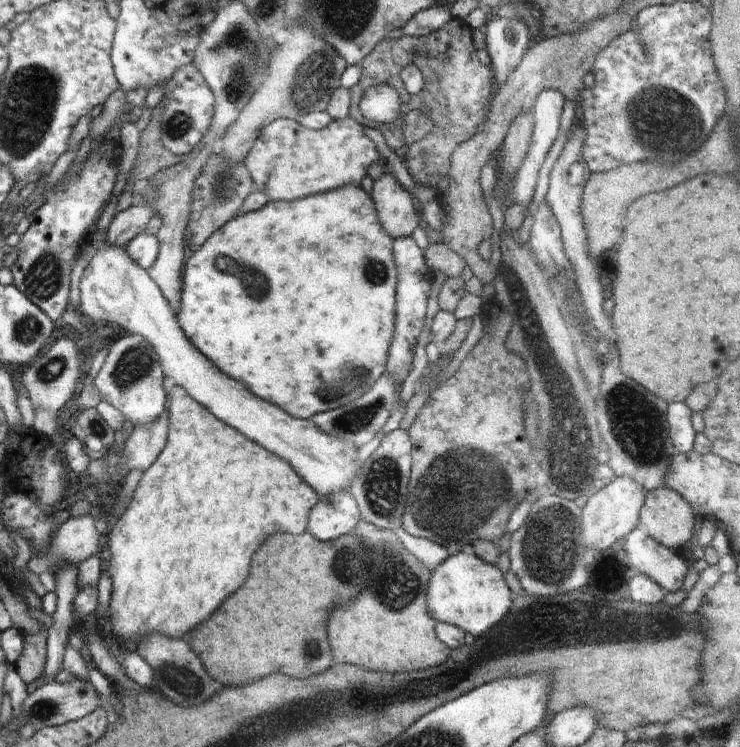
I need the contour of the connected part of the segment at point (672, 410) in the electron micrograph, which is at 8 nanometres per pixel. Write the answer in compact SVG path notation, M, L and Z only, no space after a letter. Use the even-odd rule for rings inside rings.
M685 402L667 403L669 435L679 453L689 453L693 450L696 432L691 423L692 413Z

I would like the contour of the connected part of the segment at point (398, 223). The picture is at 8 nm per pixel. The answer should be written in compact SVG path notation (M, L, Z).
M391 172L373 182L371 197L380 224L392 238L412 235L414 228L423 225L412 205L411 194Z

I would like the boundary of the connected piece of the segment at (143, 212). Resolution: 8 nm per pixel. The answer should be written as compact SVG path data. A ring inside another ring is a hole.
M148 205L126 208L118 212L107 230L106 245L110 247L125 247L138 234L146 230L146 224L154 216L154 211Z

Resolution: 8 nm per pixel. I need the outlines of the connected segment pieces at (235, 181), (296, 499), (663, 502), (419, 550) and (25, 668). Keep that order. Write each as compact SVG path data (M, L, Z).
M213 152L202 167L196 186L192 187L190 216L185 233L186 249L201 247L214 232L220 230L243 207L245 198L254 190L254 182L244 162L230 166L222 153Z
M180 385L168 389L167 413L167 443L140 478L129 506L111 522L107 534L112 578L109 617L113 634L124 638L126 644L135 641L136 646L148 633L184 634L208 618L244 582L250 556L266 536L278 530L302 534L310 510L320 500L319 494L288 462L222 422Z
M664 486L647 492L645 503L639 514L639 522L640 527L653 538L654 542L667 546L669 549L684 551L685 544L696 533L695 516L691 504L683 496Z
M402 527L395 529L400 542L431 572L438 564L444 562L449 556L443 544L429 538L410 536Z
M44 625L33 633L23 635L23 652L14 662L15 670L28 685L45 674L45 662L47 657L47 639L49 629Z

